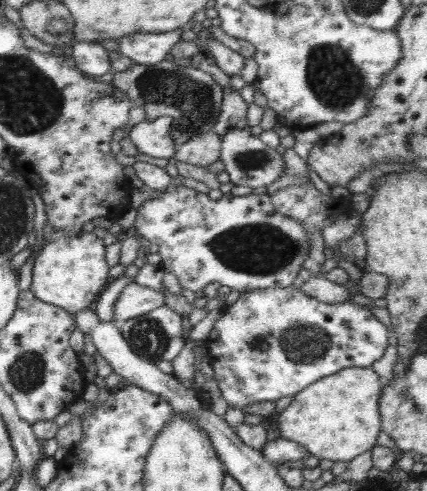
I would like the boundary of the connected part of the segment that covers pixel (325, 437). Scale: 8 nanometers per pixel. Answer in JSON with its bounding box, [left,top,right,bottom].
[277,368,383,462]

